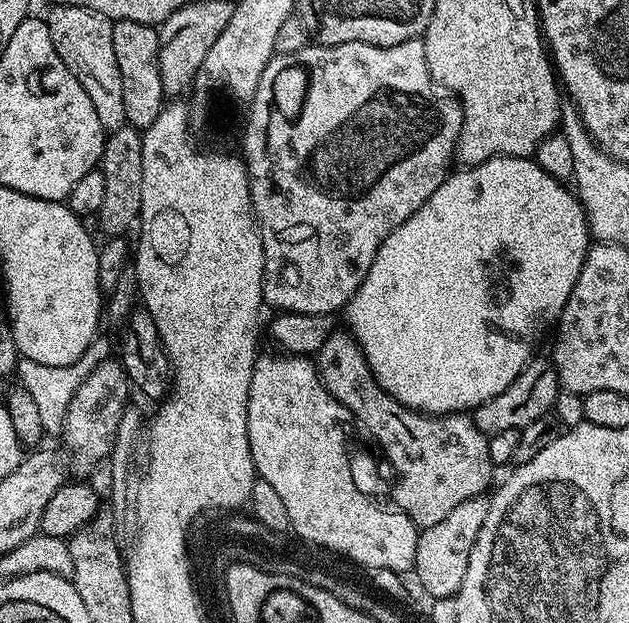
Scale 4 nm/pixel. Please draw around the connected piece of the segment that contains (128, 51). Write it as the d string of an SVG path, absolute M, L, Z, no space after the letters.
M132 20L115 21L112 28L112 48L116 48L116 64L120 64L120 84L124 84L124 116L127 123L145 128L160 116L164 95L160 84L158 63L158 30Z

